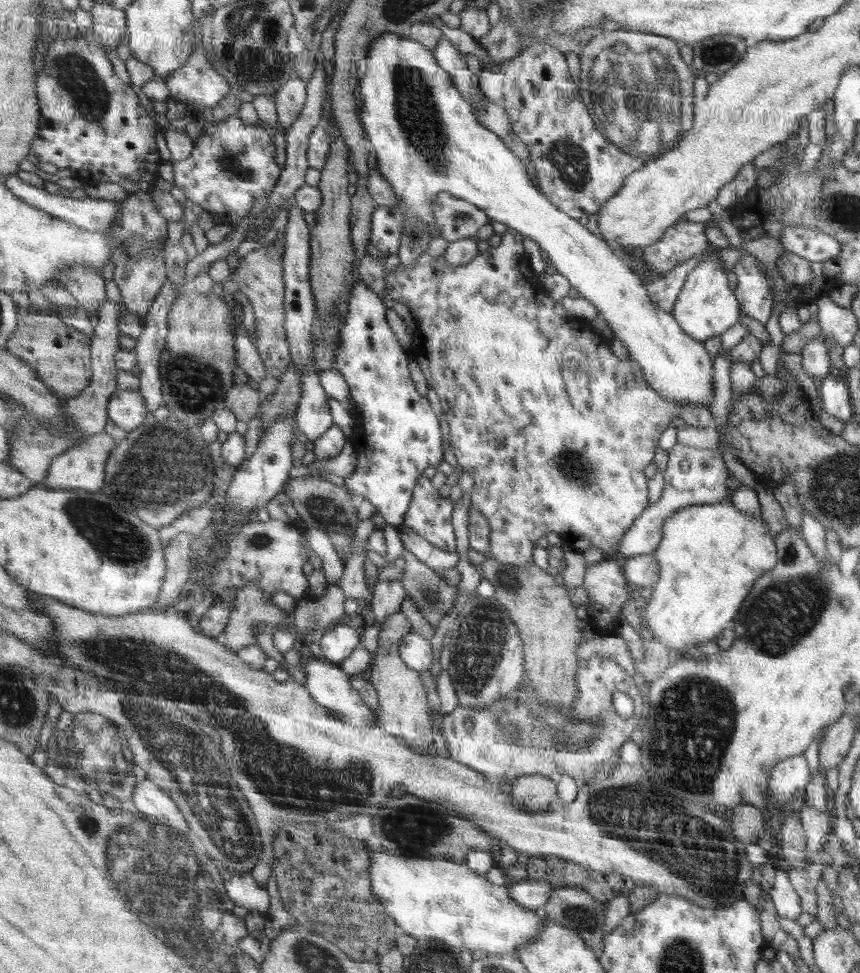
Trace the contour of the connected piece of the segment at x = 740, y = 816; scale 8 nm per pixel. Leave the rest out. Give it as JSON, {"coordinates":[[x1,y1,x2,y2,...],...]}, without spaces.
{"coordinates":[[750,804,738,805,732,809,732,828,736,838,740,840,743,847,756,843,767,828,762,811]]}

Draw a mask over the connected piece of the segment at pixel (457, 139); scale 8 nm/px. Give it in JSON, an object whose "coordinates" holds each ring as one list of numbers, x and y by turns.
{"coordinates":[[384,34,376,38,370,44,367,58,362,63,358,92,362,99,360,117,364,125,363,131,369,147,375,149,378,171,391,184,398,198,397,208,376,206,374,209,369,244,376,246,385,257,399,254,402,229,409,219,427,225,423,226,425,232,431,238,436,238,441,233,431,210,436,196,440,192,448,192,456,198,468,201,483,210,491,220,502,222,510,229,529,236,548,253,550,265,569,280,570,286,578,291,580,297,592,301,592,305,598,309,598,315,606,320,614,336,627,348,629,358,642,365,644,379,650,387,656,389,664,399,676,401,678,405,700,403,708,408,712,399,715,364,708,356,704,343,688,336,671,313,652,306,640,276,634,274,618,256,614,256,606,242,598,240,592,232,588,232,563,209,550,204,547,196,542,196,536,190,522,162,516,158,515,153,508,150,506,142,500,136,480,124,474,108,453,86,450,74,438,66,431,49,408,36]]}

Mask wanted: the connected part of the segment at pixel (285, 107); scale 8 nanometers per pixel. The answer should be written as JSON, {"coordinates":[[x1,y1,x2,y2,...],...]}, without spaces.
{"coordinates":[[299,78,284,82,275,93,275,108,278,116,278,130,275,134,276,144,280,148,280,161,284,163,285,138,284,134,289,131,290,126,298,118,300,111,304,108,307,99,307,83]]}

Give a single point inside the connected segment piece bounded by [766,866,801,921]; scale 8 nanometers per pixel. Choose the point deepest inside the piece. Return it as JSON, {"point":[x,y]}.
{"point":[785,900]}

